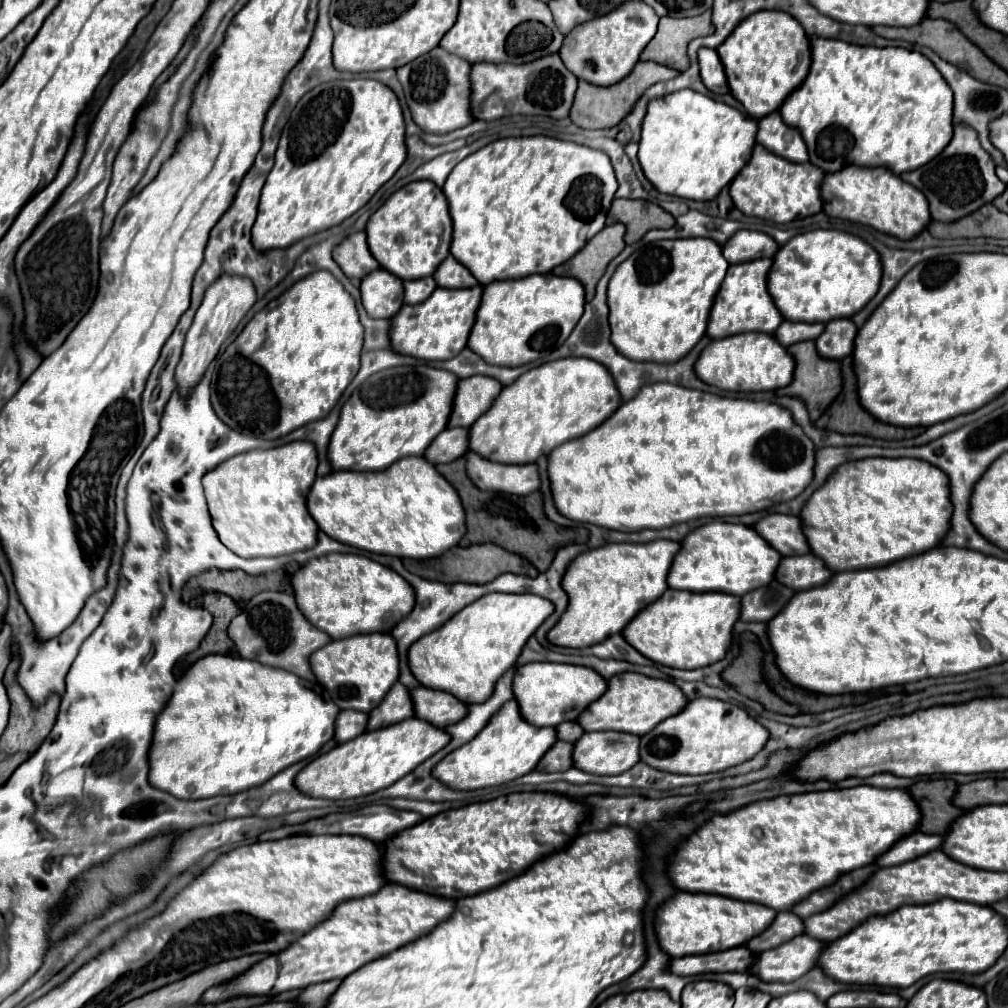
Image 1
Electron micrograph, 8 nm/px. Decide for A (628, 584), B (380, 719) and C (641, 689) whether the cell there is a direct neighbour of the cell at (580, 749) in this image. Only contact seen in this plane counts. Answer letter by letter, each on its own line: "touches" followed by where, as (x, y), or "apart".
A: apart
B: apart
C: touches (613, 730)

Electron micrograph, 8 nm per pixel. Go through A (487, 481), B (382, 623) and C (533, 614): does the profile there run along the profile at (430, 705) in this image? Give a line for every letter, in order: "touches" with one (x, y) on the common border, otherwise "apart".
A: apart
B: apart
C: touches (447, 692)

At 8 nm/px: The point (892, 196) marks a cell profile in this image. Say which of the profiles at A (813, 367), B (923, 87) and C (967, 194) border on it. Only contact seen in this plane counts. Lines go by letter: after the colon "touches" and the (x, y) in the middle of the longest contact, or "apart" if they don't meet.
A: apart
B: touches (866, 167)
C: touches (920, 191)

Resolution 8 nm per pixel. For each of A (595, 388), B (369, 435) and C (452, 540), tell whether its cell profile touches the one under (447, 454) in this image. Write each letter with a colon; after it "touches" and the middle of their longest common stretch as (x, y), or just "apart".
A: touches (468, 439)
B: touches (433, 440)
C: touches (429, 461)

